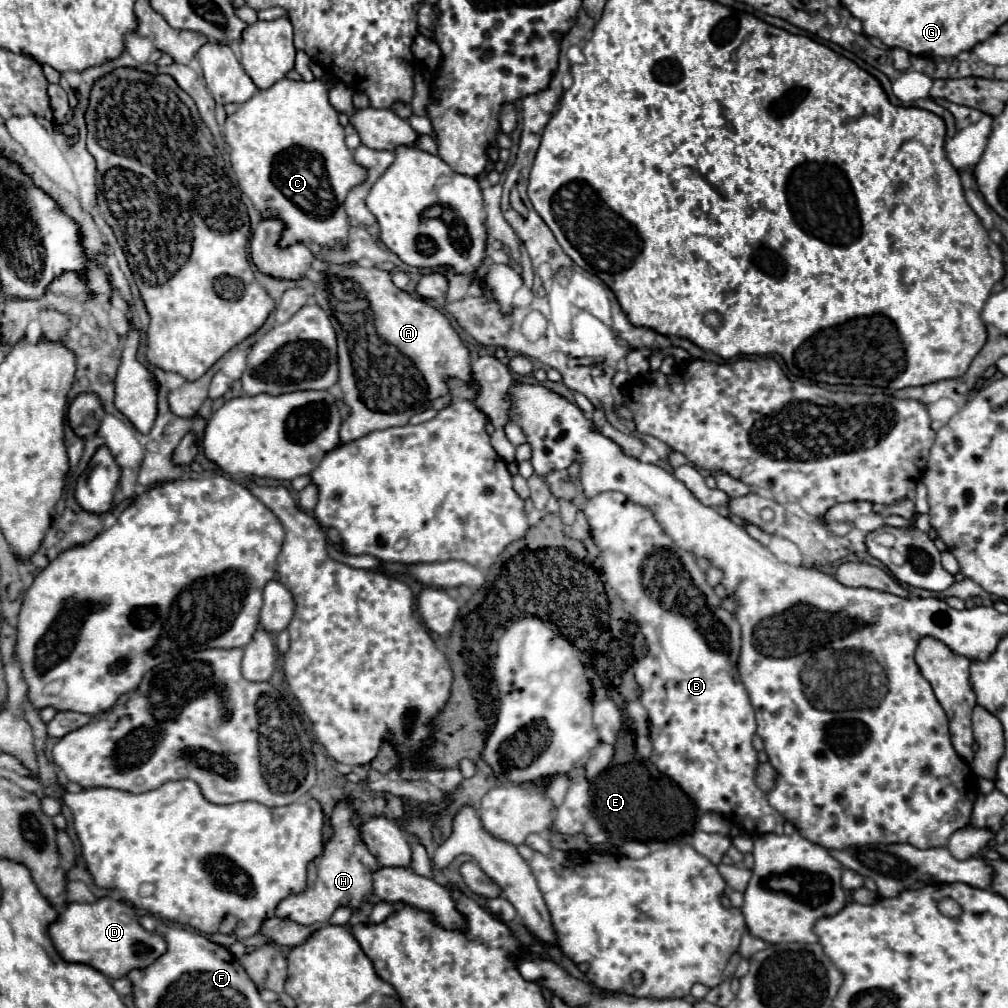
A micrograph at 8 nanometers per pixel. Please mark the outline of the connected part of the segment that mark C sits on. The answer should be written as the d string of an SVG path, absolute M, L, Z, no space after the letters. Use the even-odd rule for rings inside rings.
M281 78L277 84L273 84L273 88L261 90L257 96L253 96L245 104L241 104L237 108L237 112L233 112L231 116L227 116L227 120L225 120L225 136L227 136L227 142L231 146L231 164L233 164L233 172L235 172L237 180L239 180L239 186L251 198L251 202L255 204L255 208L261 212L261 216L277 216L277 218L283 220L285 230L283 230L281 246L289 246L293 242L315 242L315 244L321 244L321 246L325 246L325 244L327 246L333 246L337 242L347 244L349 216L345 214L343 202L345 202L347 192L353 186L357 186L357 184L361 184L365 180L365 170L355 164L349 148L345 146L345 130L343 130L343 126L337 120L337 110L329 104L327 92L329 92L329 84L323 82L323 80L319 80L319 78L315 78L313 82L297 82L297 80Z

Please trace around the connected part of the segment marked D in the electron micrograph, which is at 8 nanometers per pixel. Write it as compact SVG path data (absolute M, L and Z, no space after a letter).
M101 898L93 904L67 904L67 910L59 916L59 920L51 924L49 934L55 950L65 962L87 964L111 980L123 978L135 968L149 968L149 964L159 960L167 948L163 936L141 928L133 906L113 898Z

